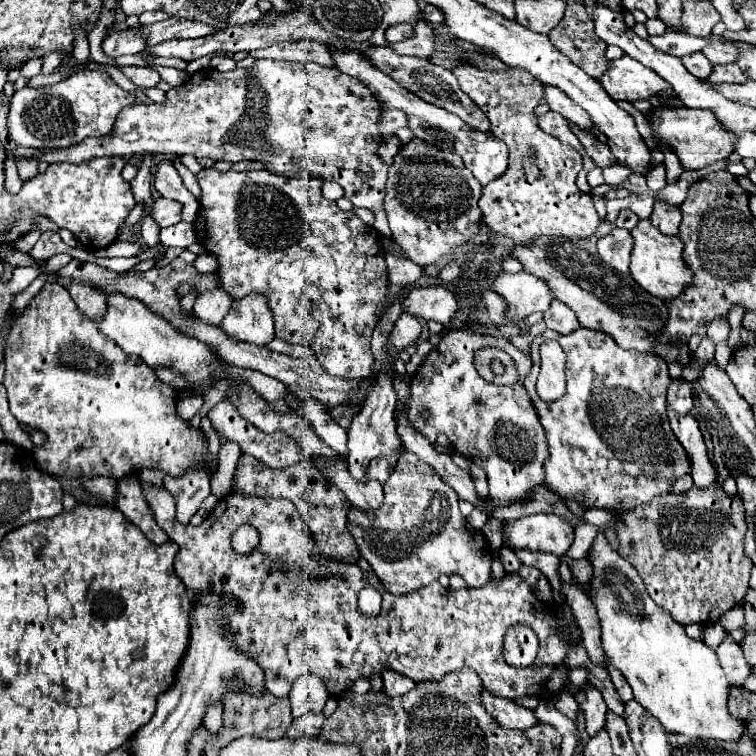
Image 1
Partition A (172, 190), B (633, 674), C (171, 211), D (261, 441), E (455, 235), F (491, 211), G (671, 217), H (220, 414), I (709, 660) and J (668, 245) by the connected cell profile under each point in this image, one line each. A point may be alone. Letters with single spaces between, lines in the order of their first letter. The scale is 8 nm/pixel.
A
B I
C
D H
E
F
G
J

